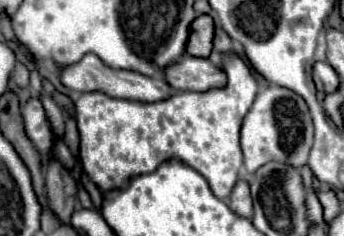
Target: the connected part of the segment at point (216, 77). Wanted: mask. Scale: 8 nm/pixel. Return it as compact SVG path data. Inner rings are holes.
M188 53L168 65L164 69L164 77L174 91L208 91L212 87L226 85L226 75L216 65Z

